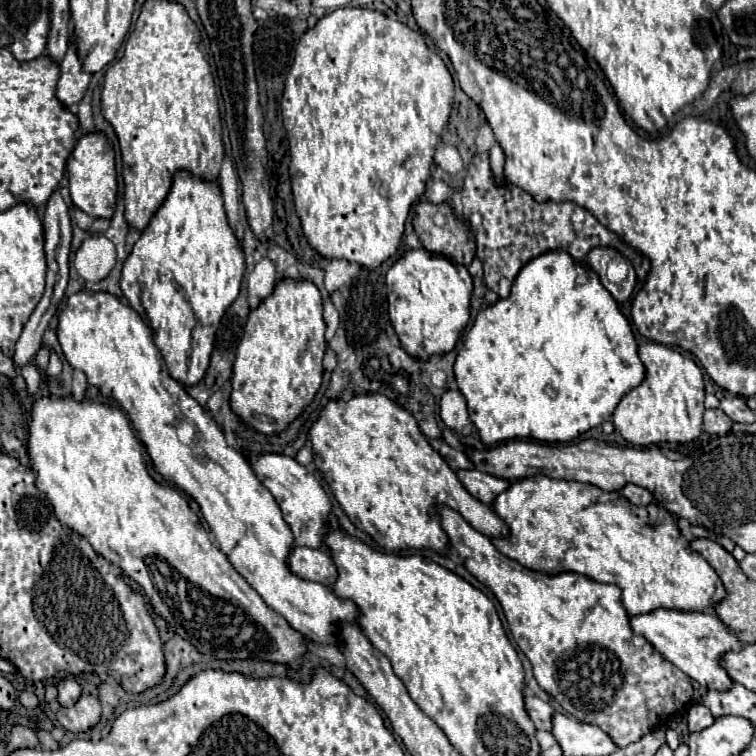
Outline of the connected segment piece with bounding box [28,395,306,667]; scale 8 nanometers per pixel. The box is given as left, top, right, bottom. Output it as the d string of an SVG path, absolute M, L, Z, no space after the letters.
M42 395L34 399L28 435L28 455L32 469L36 471L36 487L52 501L56 517L86 537L102 557L120 565L122 573L146 591L156 613L166 619L174 633L180 633L180 637L190 641L200 653L214 659L252 657L298 667L300 655L306 651L304 637L294 631L284 617L272 611L230 565L226 555L212 545L210 535L202 529L186 499L150 477L142 445L136 439L124 411L92 397L76 401L74 397Z

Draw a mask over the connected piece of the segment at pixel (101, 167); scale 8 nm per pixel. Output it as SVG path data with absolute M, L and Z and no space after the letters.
M88 133L82 135L72 149L68 163L68 183L70 183L70 197L74 207L80 211L88 213L90 217L106 217L110 219L114 215L114 205L116 205L116 193L118 193L118 183L116 183L116 167L114 167L114 147L102 133Z

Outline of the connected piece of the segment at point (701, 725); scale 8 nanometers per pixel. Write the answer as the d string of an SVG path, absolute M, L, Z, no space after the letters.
M702 703L690 707L690 711L688 711L688 729L690 729L690 733L702 731L702 729L710 727L712 723L714 723L714 717L712 717L708 707L704 707Z

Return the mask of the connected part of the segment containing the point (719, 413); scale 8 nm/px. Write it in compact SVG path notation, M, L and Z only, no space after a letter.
M706 409L704 411L704 425L702 429L706 433L714 435L726 435L732 427L732 419L722 409Z

